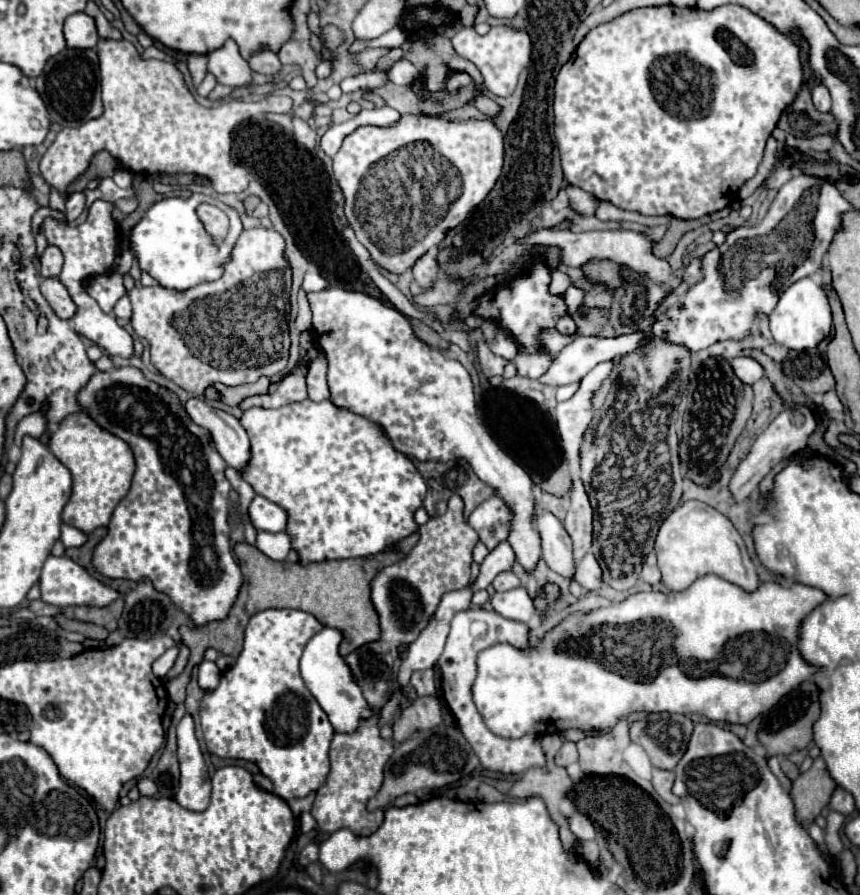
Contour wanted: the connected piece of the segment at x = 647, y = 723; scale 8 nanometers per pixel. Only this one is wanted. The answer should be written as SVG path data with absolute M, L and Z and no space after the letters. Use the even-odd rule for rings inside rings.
M669 712L649 714L645 720L637 720L629 726L631 740L645 748L645 752L647 752L647 756L655 768L663 768L663 770L675 768L675 764L679 762L679 758L683 756L683 752L687 748L687 740L691 736L691 730L693 730L693 722L687 716L669 714Z

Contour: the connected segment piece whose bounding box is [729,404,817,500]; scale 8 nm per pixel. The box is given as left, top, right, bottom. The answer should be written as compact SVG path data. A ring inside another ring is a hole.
M801 404L801 406L793 406L793 408L785 408L771 424L769 428L755 440L755 444L751 446L751 452L747 454L747 458L737 466L735 476L731 478L731 492L735 496L735 500L743 500L747 498L753 490L757 490L759 482L771 472L773 466L777 466L783 458L793 456L795 452L799 452L801 448L807 446L809 436L817 430L817 419L811 408Z

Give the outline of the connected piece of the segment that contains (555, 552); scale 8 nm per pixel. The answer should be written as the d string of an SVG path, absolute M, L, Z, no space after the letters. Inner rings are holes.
M541 512L539 514L537 528L539 528L539 534L541 534L543 560L547 562L547 566L553 572L571 580L573 574L575 574L571 536L567 534L563 524L551 512Z

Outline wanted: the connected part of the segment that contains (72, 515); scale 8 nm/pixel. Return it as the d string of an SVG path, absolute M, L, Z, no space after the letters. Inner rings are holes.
M77 412L59 424L59 430L49 440L49 450L69 468L73 476L73 494L63 508L63 522L89 534L95 528L107 526L113 508L129 492L135 474L135 456L131 446L119 436L101 428L87 412Z

